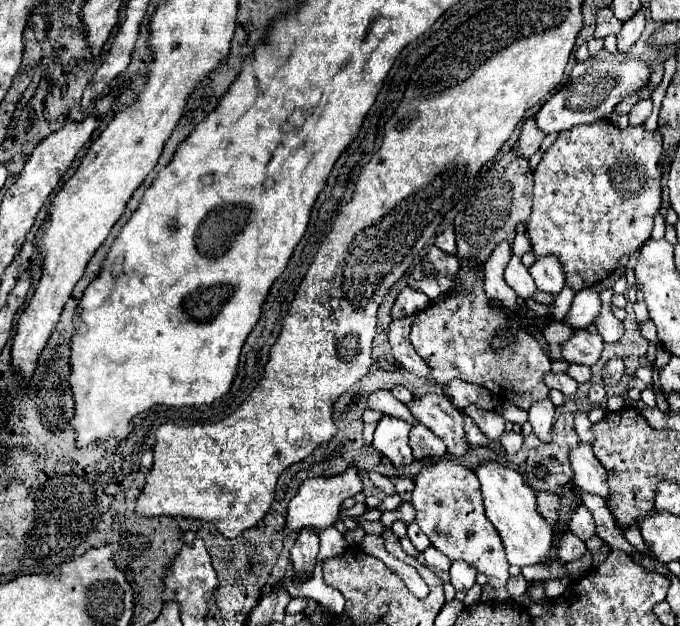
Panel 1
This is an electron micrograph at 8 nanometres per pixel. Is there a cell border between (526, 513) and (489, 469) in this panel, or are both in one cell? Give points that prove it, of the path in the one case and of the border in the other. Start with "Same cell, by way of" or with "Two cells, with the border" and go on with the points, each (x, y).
Same cell, by way of (507, 491)

